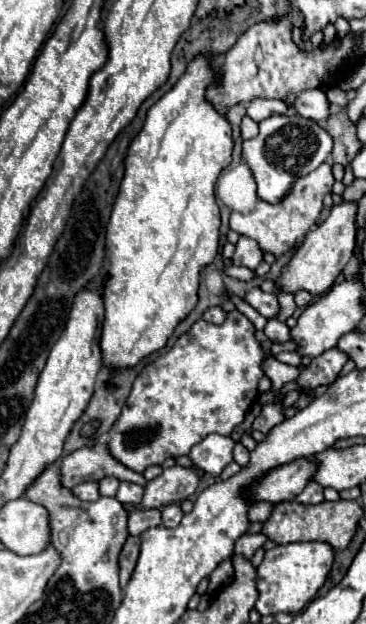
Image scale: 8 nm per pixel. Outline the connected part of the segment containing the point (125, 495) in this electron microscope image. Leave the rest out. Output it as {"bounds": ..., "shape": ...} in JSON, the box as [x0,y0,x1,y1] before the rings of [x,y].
{"bounds":[115,482,145,504],"shape":[[[121,482],[121,484],[119,484],[119,492],[117,492],[115,498],[117,498],[121,504],[137,504],[137,502],[141,502],[143,492],[145,492],[145,488],[139,486],[139,484]]]}

